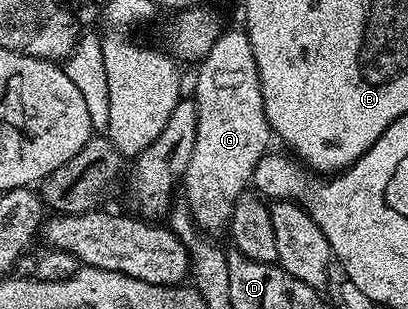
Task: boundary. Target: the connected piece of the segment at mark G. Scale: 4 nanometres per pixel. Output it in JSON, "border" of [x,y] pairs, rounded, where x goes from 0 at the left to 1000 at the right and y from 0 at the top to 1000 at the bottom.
{"border":[[[549,97],[547,110],[532,120],[522,159],[512,159],[507,181],[485,207],[483,227],[488,246],[475,311],[483,353],[483,460],[473,469],[473,508],[463,508],[463,534],[449,563],[444,605],[446,615],[458,615],[453,663],[473,689],[490,748],[554,751],[578,650],[608,615],[610,595],[625,576],[635,524],[657,498],[662,476],[654,472],[662,469],[664,450],[669,453],[669,427],[650,379],[635,227],[630,197],[620,184],[620,146],[610,133],[603,97]]]}

